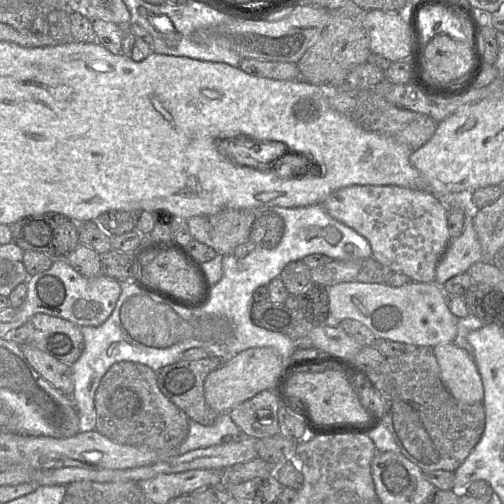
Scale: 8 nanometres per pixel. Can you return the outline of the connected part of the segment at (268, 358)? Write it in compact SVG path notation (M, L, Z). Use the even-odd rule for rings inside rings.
M254 347L240 352L206 377L204 392L207 404L218 414L224 414L259 392L270 390L281 370L282 361L280 354L271 347Z

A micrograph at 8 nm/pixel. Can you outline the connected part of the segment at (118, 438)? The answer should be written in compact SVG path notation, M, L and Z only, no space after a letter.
M132 361L113 364L101 379L96 391L95 409L95 430L119 444L155 451L176 450L188 435L189 418L162 393L157 384L157 372L144 364Z

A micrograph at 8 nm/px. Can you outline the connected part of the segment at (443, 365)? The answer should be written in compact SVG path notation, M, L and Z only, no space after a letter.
M453 342L433 349L441 381L452 396L466 404L483 402L483 382L472 355Z

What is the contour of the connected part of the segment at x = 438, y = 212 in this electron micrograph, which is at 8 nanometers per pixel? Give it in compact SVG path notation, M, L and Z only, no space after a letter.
M353 185L333 192L322 206L331 217L362 235L370 243L372 257L391 271L402 273L415 282L435 280L436 268L451 238L447 224L448 208L433 194L399 186Z

